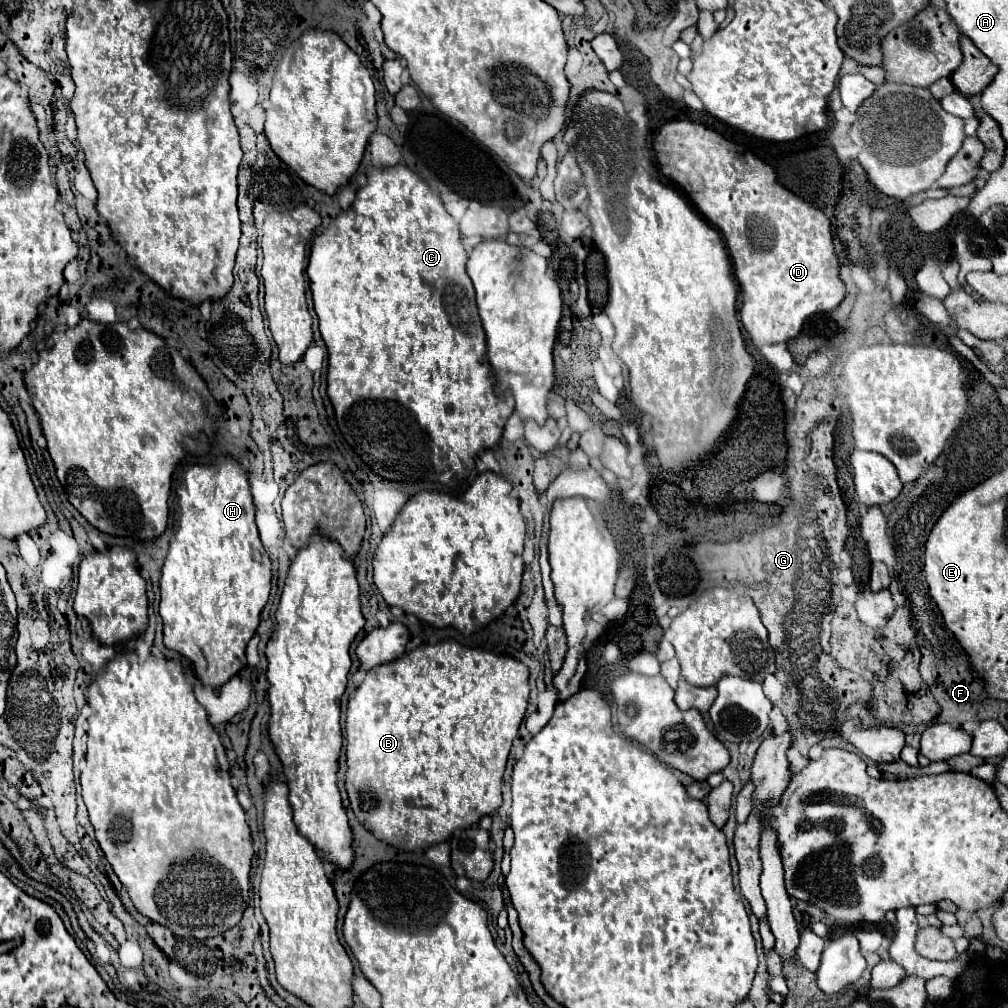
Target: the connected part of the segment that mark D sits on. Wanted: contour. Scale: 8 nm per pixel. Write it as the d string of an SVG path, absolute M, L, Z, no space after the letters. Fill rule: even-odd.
M687 120L667 122L655 138L655 152L659 170L677 182L678 187L687 192L685 195L693 200L691 202L697 206L697 210L723 232L743 294L739 314L741 324L757 348L767 344L787 344L789 340L797 338L809 316L835 310L843 302L845 284L839 278L839 260L831 238L829 218L777 184L775 172L769 168L769 164L761 162L751 152L741 150L737 144L725 140L717 132Z

